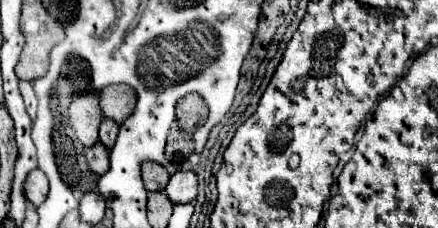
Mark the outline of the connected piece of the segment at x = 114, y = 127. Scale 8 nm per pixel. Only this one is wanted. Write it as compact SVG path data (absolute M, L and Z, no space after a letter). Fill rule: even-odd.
M104 118L102 120L102 126L100 126L100 142L106 146L106 148L112 148L114 142L116 142L116 136L118 136L118 124L114 120L108 120Z

